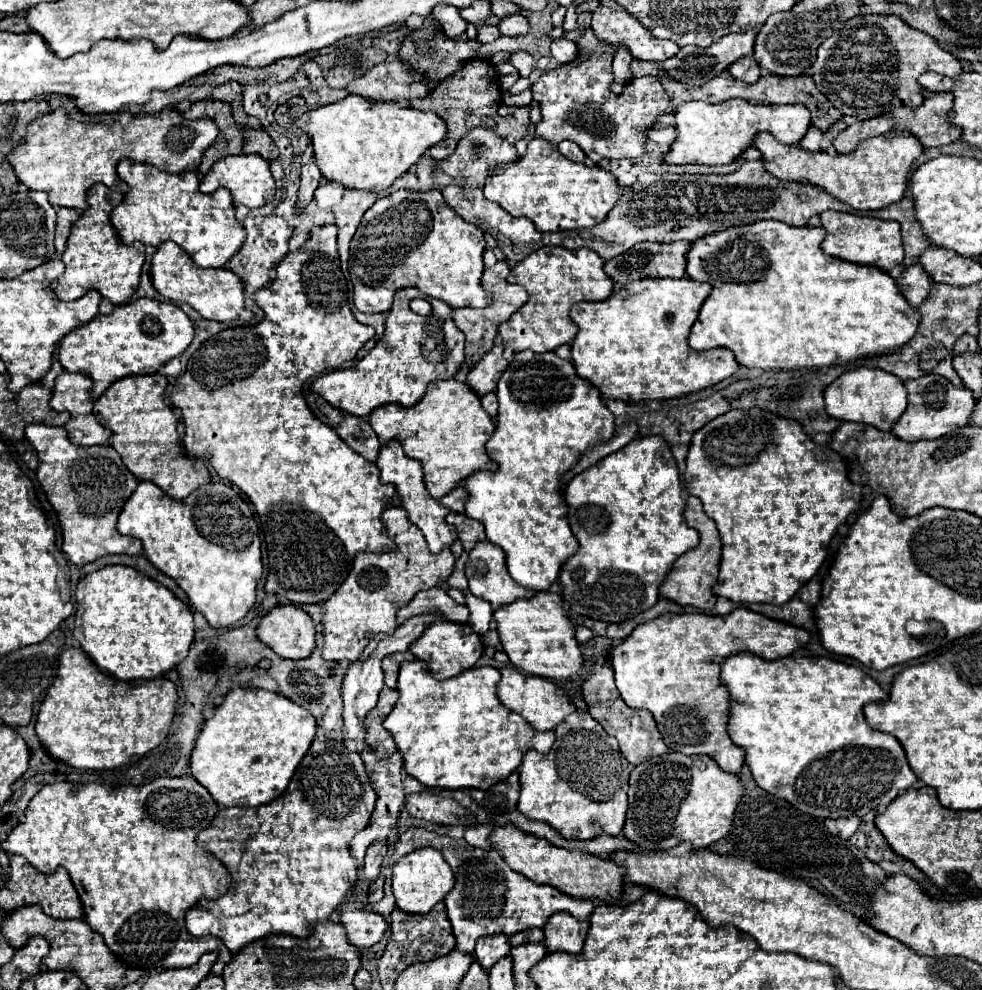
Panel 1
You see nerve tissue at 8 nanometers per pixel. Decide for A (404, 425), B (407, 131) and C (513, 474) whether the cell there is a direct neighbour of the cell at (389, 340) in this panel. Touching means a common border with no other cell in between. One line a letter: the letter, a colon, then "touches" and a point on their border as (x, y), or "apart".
A: touches (411, 405)
B: apart
C: apart

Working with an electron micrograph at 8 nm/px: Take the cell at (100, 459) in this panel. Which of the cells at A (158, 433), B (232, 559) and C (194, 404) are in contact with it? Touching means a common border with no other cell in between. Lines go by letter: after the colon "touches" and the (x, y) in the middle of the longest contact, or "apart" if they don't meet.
A: touches (124, 463)
B: touches (120, 513)
C: apart

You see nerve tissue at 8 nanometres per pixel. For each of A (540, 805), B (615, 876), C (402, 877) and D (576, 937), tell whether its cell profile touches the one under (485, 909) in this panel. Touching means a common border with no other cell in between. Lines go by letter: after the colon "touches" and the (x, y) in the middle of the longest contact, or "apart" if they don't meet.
A: apart
B: touches (535, 881)
C: touches (452, 886)
D: touches (568, 913)

